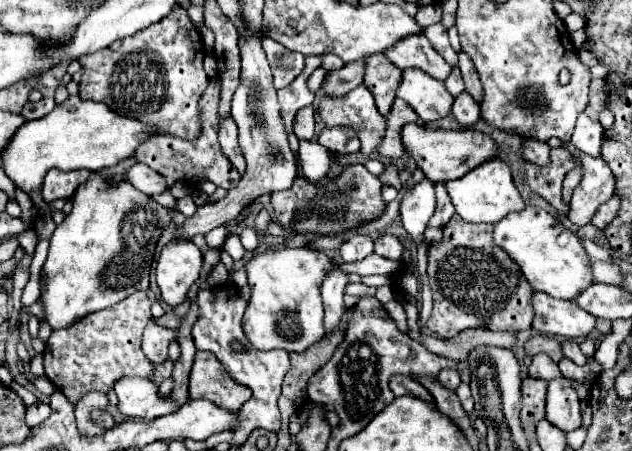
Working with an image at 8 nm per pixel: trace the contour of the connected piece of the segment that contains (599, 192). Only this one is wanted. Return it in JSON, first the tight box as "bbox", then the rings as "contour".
{"bbox":[568,152,616,226],"contour":[[[576,152],[576,158],[584,170],[584,176],[570,200],[568,218],[576,226],[584,226],[594,218],[598,208],[614,196],[616,176],[602,158],[592,158],[584,152]]]}

